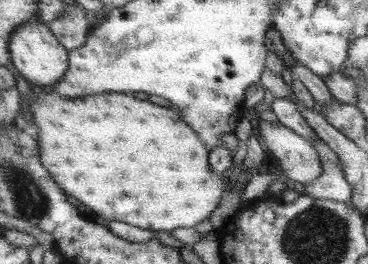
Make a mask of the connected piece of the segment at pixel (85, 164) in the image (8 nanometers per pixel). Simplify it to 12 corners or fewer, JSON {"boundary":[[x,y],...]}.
{"boundary":[[53,90],[29,109],[61,189],[153,232],[232,181],[173,107]]}

